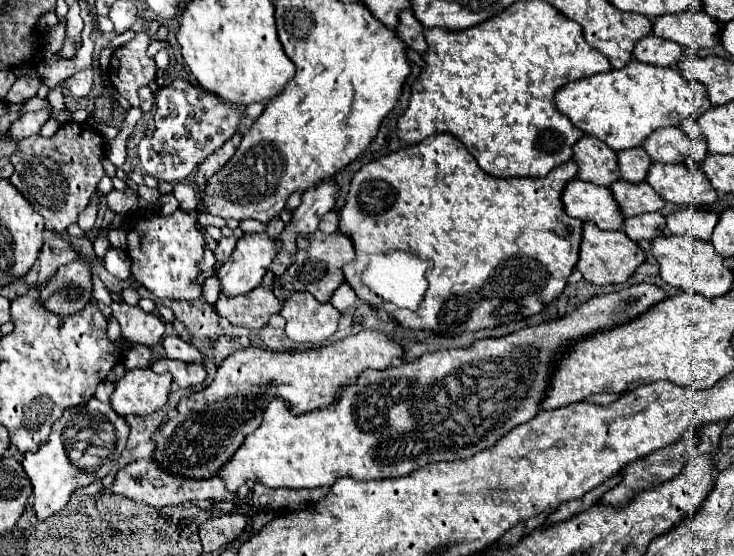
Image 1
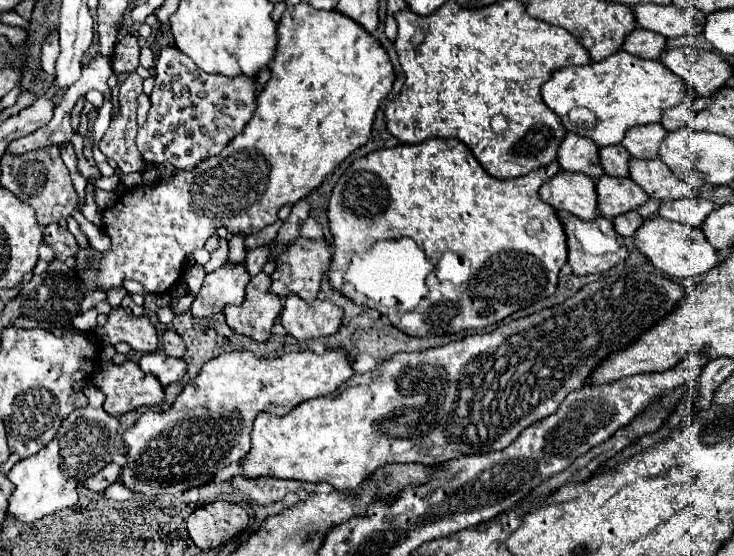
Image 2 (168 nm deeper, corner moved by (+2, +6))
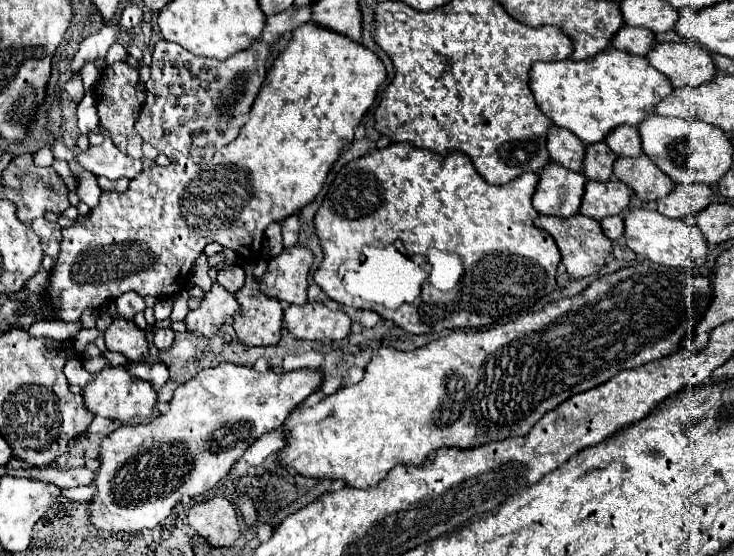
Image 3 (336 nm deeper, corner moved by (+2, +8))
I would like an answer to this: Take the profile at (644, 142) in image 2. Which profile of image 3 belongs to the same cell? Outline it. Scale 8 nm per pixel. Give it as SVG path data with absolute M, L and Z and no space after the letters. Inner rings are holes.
M619 126L611 134L607 134L605 142L617 156L641 156L643 154L637 126Z

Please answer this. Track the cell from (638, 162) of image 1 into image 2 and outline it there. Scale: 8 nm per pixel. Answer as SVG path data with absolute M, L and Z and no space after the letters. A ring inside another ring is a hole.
M615 144L615 146L605 146L605 148L599 148L599 160L601 160L601 168L607 176L629 176L627 172L627 160L631 156L627 154L627 150L621 146L621 144Z

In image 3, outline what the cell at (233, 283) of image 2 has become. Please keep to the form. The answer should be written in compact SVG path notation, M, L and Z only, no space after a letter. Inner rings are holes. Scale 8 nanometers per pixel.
M215 280L211 290L201 300L201 306L187 314L185 318L187 330L199 332L203 336L213 336L223 326L223 322L229 316L233 316L237 310L239 310L239 304L235 300L235 294L225 290Z

